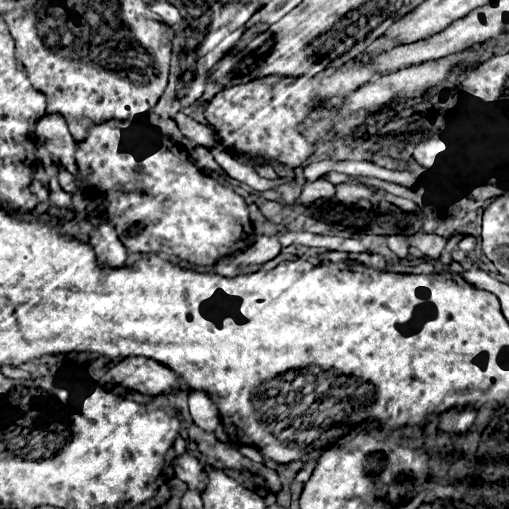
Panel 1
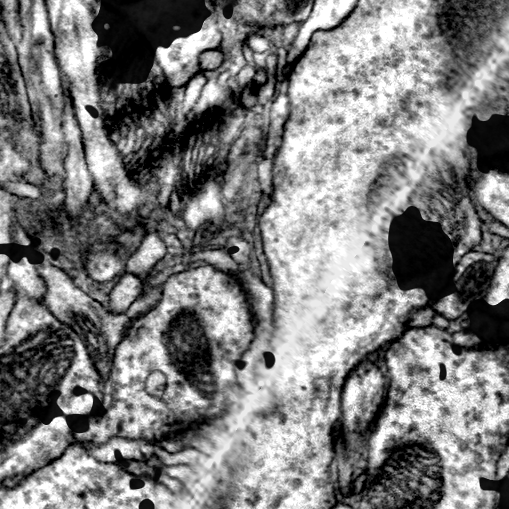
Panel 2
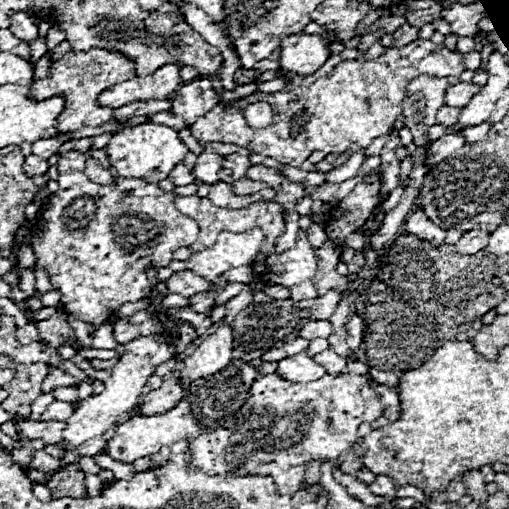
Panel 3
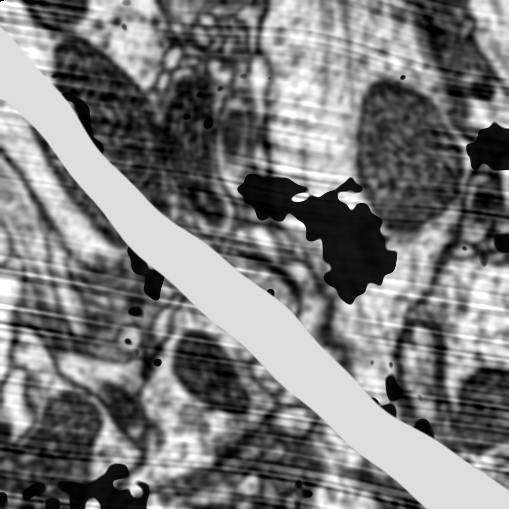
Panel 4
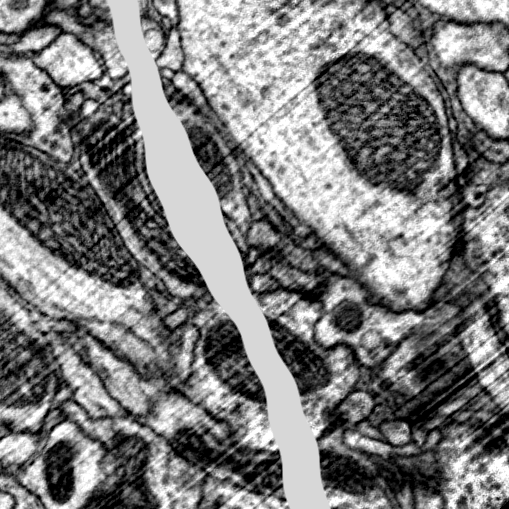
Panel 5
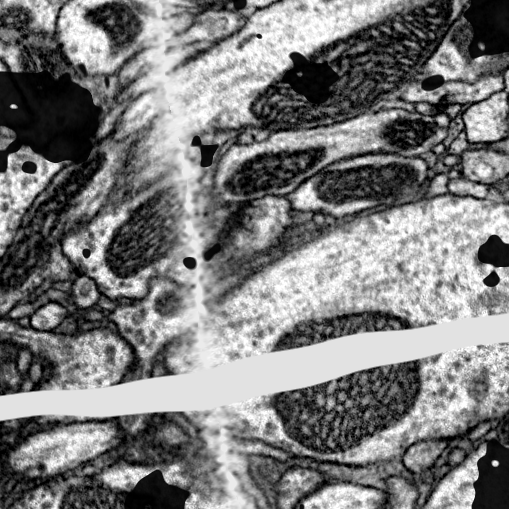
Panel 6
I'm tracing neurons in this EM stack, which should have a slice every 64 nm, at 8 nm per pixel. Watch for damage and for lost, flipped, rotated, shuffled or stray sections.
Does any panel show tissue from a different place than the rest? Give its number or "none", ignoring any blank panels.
3

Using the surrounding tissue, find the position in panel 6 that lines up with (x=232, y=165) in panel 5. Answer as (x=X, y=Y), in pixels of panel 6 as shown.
(x=342, y=204)

